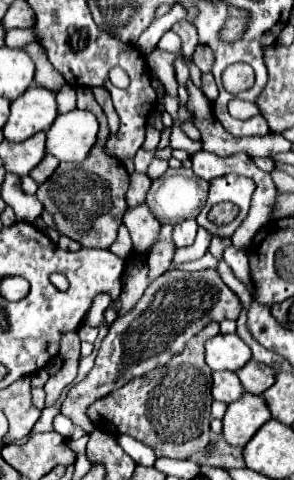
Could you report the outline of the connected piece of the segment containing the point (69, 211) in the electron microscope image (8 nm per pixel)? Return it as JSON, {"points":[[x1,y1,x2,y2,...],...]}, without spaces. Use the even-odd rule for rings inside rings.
{"points":[[77,88,77,108,89,110,99,120,99,134,89,158,81,164,61,162,53,176,43,182,37,190,37,200,43,204,43,210,51,214,53,224,59,234,81,242,83,248,109,248,117,238,117,228,123,218,125,192,129,188,129,174,125,166,103,152,105,140,109,136,107,118,97,100,93,98,91,88]]}

